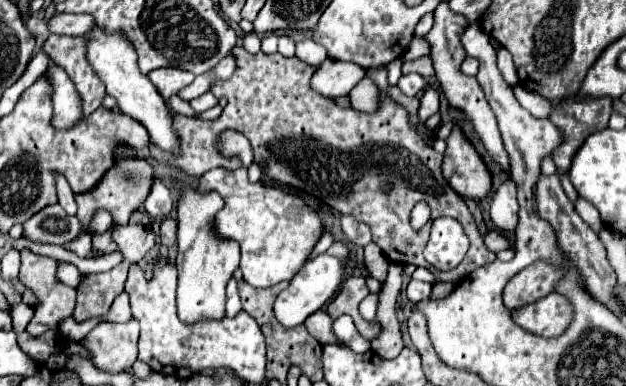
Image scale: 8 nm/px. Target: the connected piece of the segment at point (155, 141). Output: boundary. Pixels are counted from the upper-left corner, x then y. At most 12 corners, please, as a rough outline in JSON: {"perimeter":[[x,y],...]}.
{"perimeter":[[94,26],[88,62],[152,146],[178,156],[174,112],[120,34]]}

